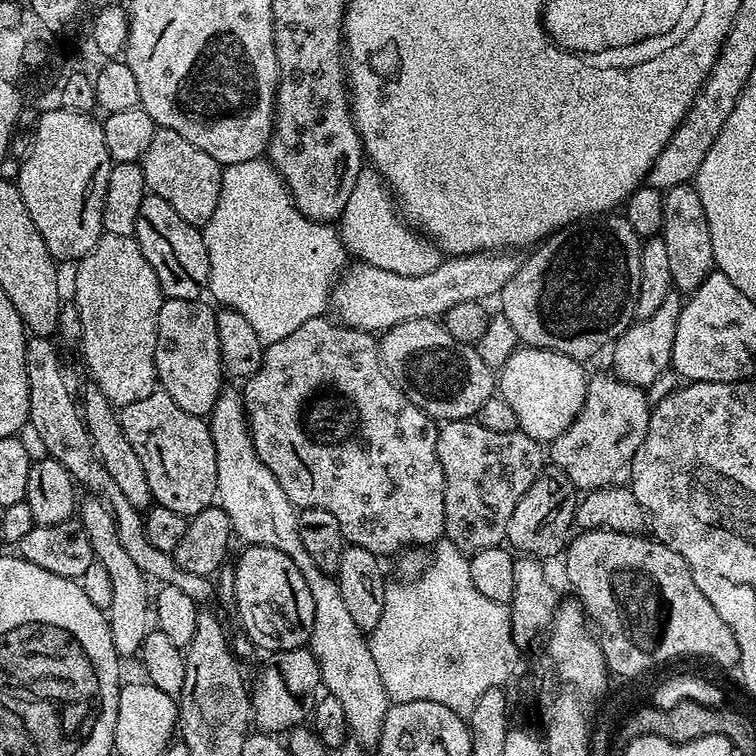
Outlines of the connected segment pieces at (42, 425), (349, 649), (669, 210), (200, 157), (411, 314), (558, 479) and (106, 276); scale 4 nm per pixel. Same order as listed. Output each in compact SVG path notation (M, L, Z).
M32 336L26 346L26 378L30 390L28 418L35 429L42 434L48 456L53 460L60 460L77 485L89 484L94 491L100 492L96 494L116 519L118 542L122 542L126 555L138 565L138 570L142 570L149 581L160 580L161 585L176 584L182 590L186 590L186 594L190 594L190 598L197 602L213 599L214 584L209 577L189 574L186 570L176 567L175 559L169 553L158 550L148 541L142 523L141 509L126 502L122 490L118 490L114 478L106 474L106 466L96 454L92 436L88 432L88 427L84 425L84 417L78 407L77 397L74 392L72 396L71 390L68 389L68 380L64 377L63 366L60 365L60 352L52 343L53 341L47 336Z
M231 386L220 393L208 420L212 431L214 454L218 462L218 482L216 494L219 507L224 509L232 523L232 531L245 541L245 545L261 544L274 550L282 550L302 570L306 586L310 586L310 598L314 598L314 626L310 647L320 667L320 678L327 695L342 702L346 710L346 722L349 733L365 748L375 749L382 734L382 722L386 718L390 701L386 686L374 666L374 654L368 649L368 636L350 618L346 602L342 599L342 590L336 585L335 575L323 572L306 554L302 538L298 534L298 509L286 498L286 490L270 474L266 462L258 458L252 441L252 430L248 426L248 413L244 410L244 398Z
M680 184L665 191L660 236L666 242L673 289L681 294L695 292L714 270L714 246L710 239L709 223L695 185Z
M157 127L154 138L146 150L142 161L144 169L144 186L151 195L162 198L178 210L186 222L202 226L214 214L222 194L222 174L224 168L206 150L186 142L182 134L169 128Z
M485 250L483 252L472 252L469 256L454 256L441 259L436 269L418 277L406 277L404 274L394 274L389 270L379 269L378 266L356 262L347 269L337 280L335 288L332 289L330 297L331 307L336 307L335 315L339 323L347 324L350 328L357 328L363 332L383 334L388 329L398 326L402 322L411 320L436 320L443 317L444 313L462 302L488 302L492 296L499 297L500 291L518 274L522 256L516 250Z
M545 466L538 474L538 478L534 478L530 490L526 490L522 498L518 498L514 514L510 514L510 526L506 526L507 547L515 550L520 556L559 557L567 549L574 532L576 502L577 497L574 495L570 478L566 478L562 470Z
M105 234L96 243L94 250L90 250L90 254L86 254L83 260L75 265L75 268L76 297L74 297L74 303L76 309L80 312L80 321L82 322L78 347L84 351L84 364L88 367L89 374L92 375L89 376L91 383L96 384L98 390L102 390L102 394L106 394L106 398L112 403L112 407L117 410L130 406L130 402L139 402L142 398L150 398L150 394L157 391L158 388L154 350L156 349L156 323L158 322L158 310L162 303L162 293L160 283L150 266L150 262L146 262L146 254L142 254L142 246L136 241L135 236L109 236Z

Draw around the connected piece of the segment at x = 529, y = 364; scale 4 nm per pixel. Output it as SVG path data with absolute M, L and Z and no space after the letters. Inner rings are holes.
M517 347L516 353L499 369L498 392L506 402L510 402L510 410L514 410L519 431L541 442L554 441L558 434L565 432L576 421L578 410L582 410L582 402L586 398L588 376L584 368L581 361L566 354L558 354L545 348Z

